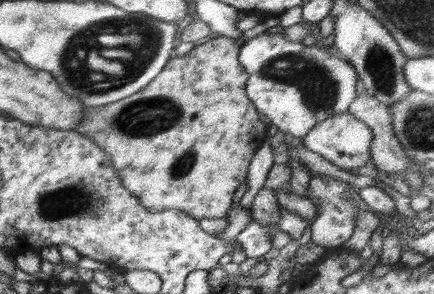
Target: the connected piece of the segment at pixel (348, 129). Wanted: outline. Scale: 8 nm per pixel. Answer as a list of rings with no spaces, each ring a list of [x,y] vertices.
[[[342,112],[342,114],[332,114],[324,122],[316,124],[301,141],[310,152],[317,152],[330,164],[345,171],[356,172],[358,168],[372,161],[370,154],[372,138],[374,138],[374,133],[367,124],[349,112]]]

